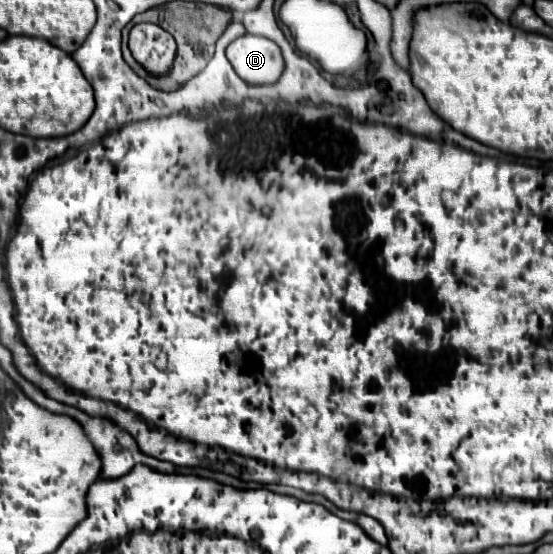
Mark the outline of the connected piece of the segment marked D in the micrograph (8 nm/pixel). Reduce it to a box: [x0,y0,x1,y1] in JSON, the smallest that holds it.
[227,34,283,84]

